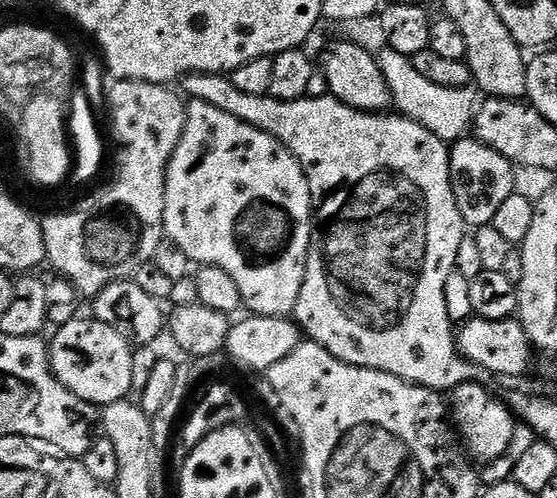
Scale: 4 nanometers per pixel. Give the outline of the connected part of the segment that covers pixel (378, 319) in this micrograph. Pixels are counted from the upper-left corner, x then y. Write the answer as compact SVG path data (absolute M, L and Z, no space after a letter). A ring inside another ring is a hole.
M310 95L300 101L287 101L281 109L282 125L269 126L268 132L278 138L285 149L292 151L292 155L300 163L308 179L310 202L314 204L314 240L310 243L304 287L300 287L300 299L292 314L293 320L301 326L305 336L316 344L323 345L328 352L336 355L336 359L344 363L384 371L426 389L453 391L467 383L486 383L486 380L491 380L492 375L487 369L466 360L461 352L456 351L456 329L450 326L450 309L446 306L446 284L449 283L450 276L455 276L460 243L468 235L468 226L462 220L460 207L456 207L456 195L452 195L450 149L447 142L440 140L432 131L410 117L386 117L390 115L385 112L361 113L329 95L318 98Z

